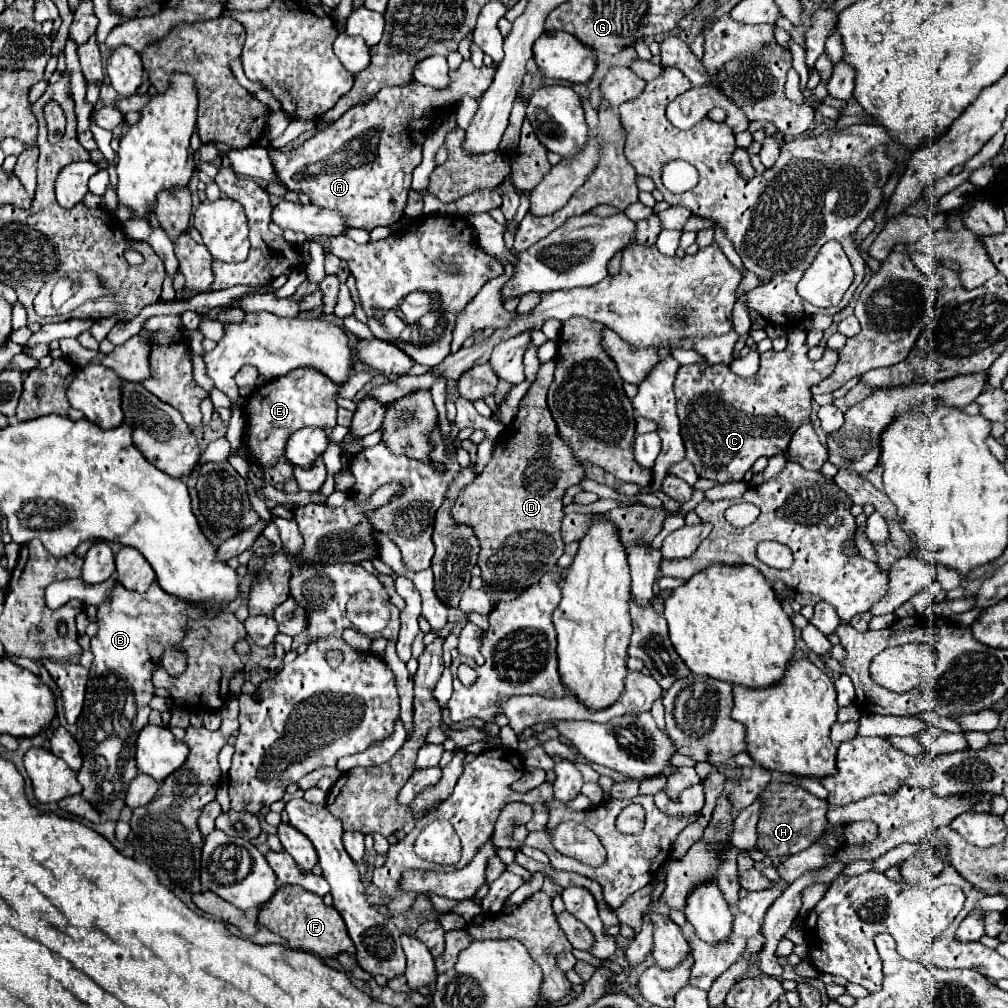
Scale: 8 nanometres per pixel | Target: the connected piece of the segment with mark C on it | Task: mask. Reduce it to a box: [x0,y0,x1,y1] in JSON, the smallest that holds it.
[675,330,839,484]

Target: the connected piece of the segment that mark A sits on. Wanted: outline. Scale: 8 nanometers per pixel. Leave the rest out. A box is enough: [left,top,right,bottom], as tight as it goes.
[267,62,495,232]

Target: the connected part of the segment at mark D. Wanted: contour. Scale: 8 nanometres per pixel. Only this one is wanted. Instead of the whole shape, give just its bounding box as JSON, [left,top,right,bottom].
[451,362,583,592]

